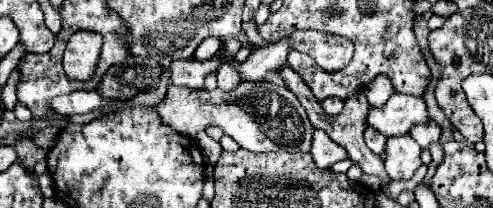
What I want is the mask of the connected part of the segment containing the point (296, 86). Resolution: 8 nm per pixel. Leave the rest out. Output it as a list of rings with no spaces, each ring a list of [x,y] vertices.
[[[284,65],[284,69],[280,69],[280,77],[282,77],[284,85],[286,85],[292,93],[296,93],[298,101],[302,103],[302,107],[304,107],[306,113],[308,113],[310,123],[312,123],[316,129],[326,131],[332,141],[336,141],[340,147],[344,147],[346,153],[348,153],[348,157],[350,157],[354,163],[358,163],[364,173],[378,175],[378,177],[382,179],[382,185],[390,183],[390,177],[388,177],[388,173],[384,171],[384,161],[382,161],[378,155],[374,155],[374,153],[366,147],[366,143],[364,143],[364,139],[362,139],[362,133],[364,133],[366,127],[368,127],[368,109],[370,109],[364,93],[354,93],[352,97],[348,97],[348,99],[344,101],[344,111],[342,111],[340,115],[336,115],[336,117],[330,117],[330,115],[324,113],[322,105],[316,101],[314,93],[308,89],[308,85],[304,85],[304,79],[302,79],[300,75],[296,75],[296,71],[294,71],[290,65]]]

